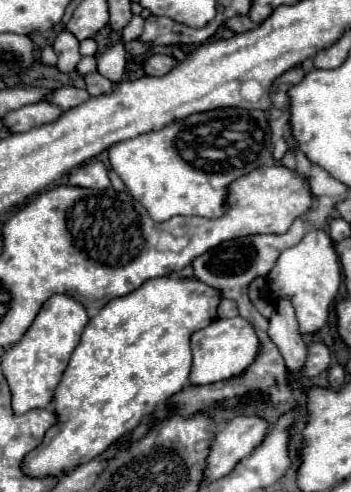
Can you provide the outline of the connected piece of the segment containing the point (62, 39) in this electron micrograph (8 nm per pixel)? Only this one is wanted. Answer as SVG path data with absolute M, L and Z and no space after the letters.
M61 30L61 34L55 38L53 48L59 56L57 60L57 68L61 72L73 72L75 66L81 60L81 52L79 52L79 40L73 36L73 32L69 30Z

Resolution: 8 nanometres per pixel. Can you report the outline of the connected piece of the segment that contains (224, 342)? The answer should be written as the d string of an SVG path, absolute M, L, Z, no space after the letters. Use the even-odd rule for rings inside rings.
M243 316L229 320L213 320L207 328L197 330L191 336L193 366L191 366L191 384L213 384L241 374L259 354L259 338L251 322Z

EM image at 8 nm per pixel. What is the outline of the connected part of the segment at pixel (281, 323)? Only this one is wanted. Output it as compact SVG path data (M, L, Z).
M283 296L275 302L275 312L269 318L267 334L277 344L281 356L285 358L285 364L289 366L289 370L297 374L299 368L305 362L307 346L301 338L289 296Z

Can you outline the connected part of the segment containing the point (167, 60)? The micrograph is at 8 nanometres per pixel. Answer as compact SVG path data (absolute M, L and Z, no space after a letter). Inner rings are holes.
M151 54L149 58L143 60L143 70L149 76L165 76L167 72L173 70L173 64L177 64L177 60L173 56L167 56L167 54Z

